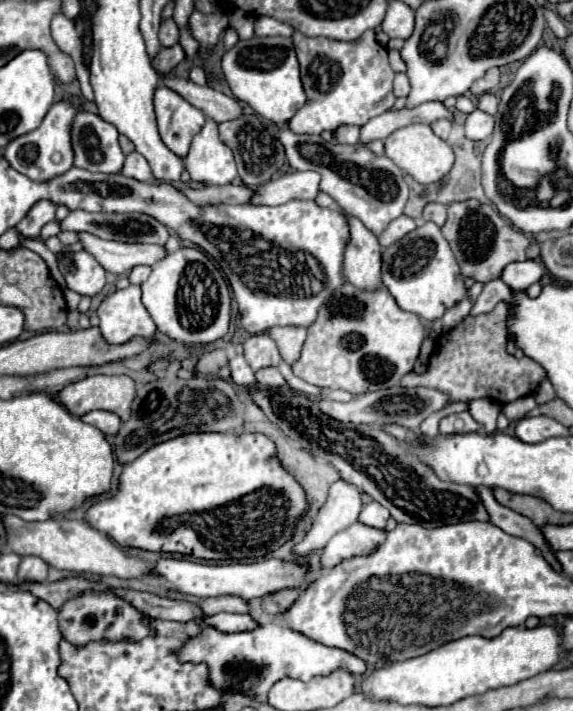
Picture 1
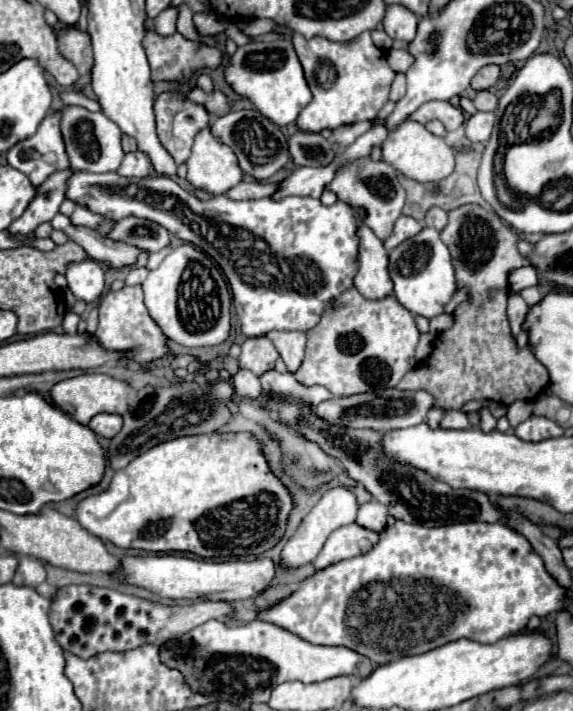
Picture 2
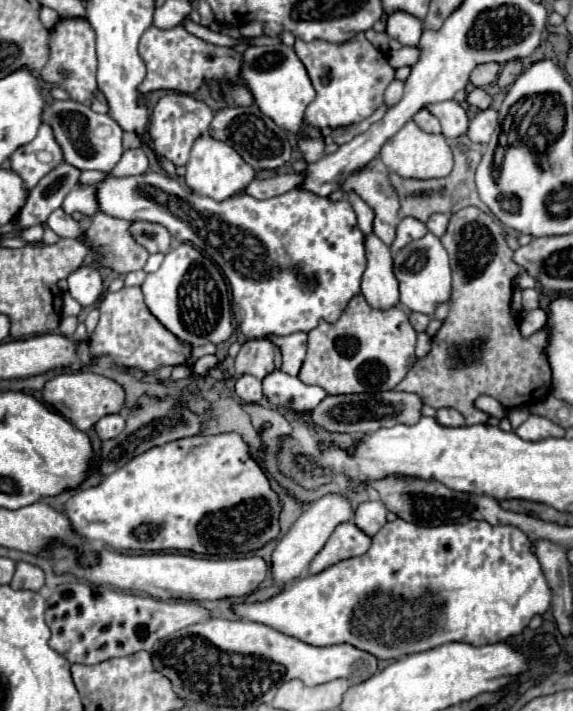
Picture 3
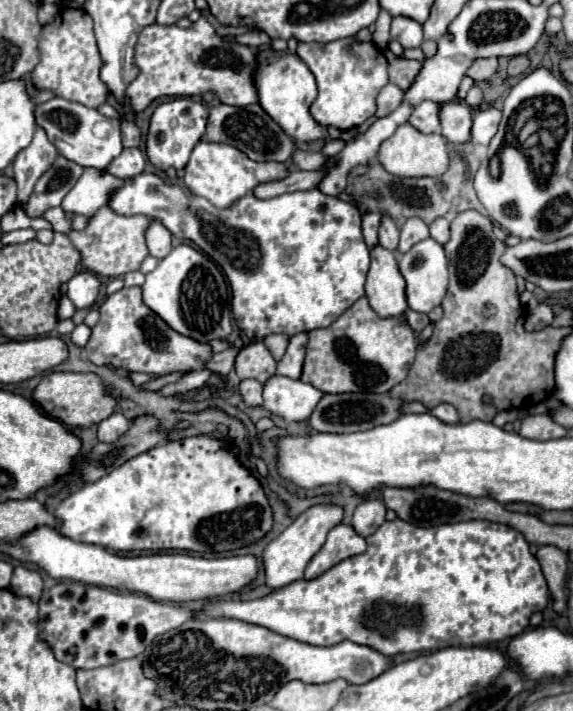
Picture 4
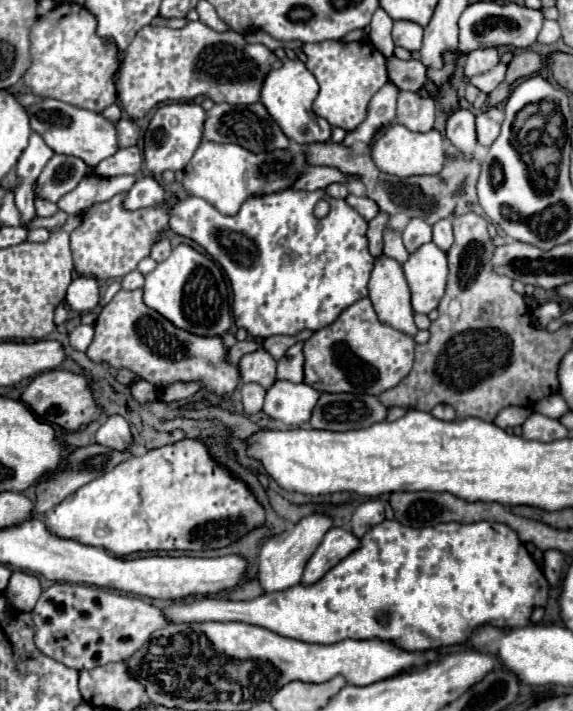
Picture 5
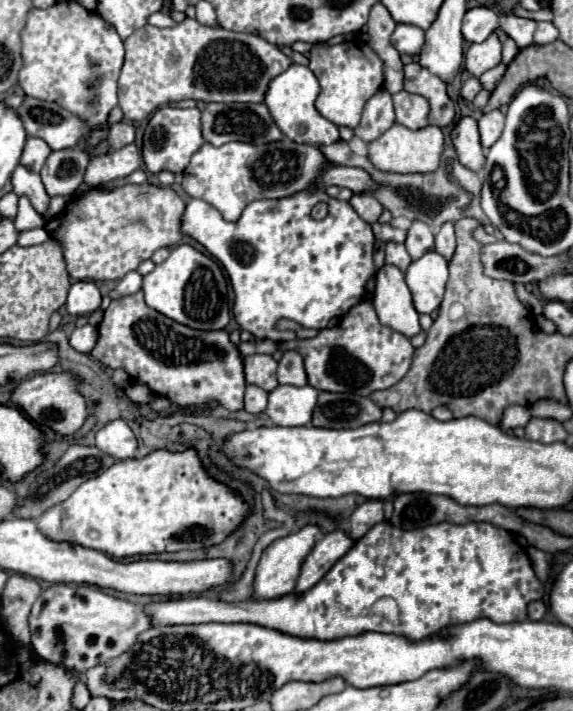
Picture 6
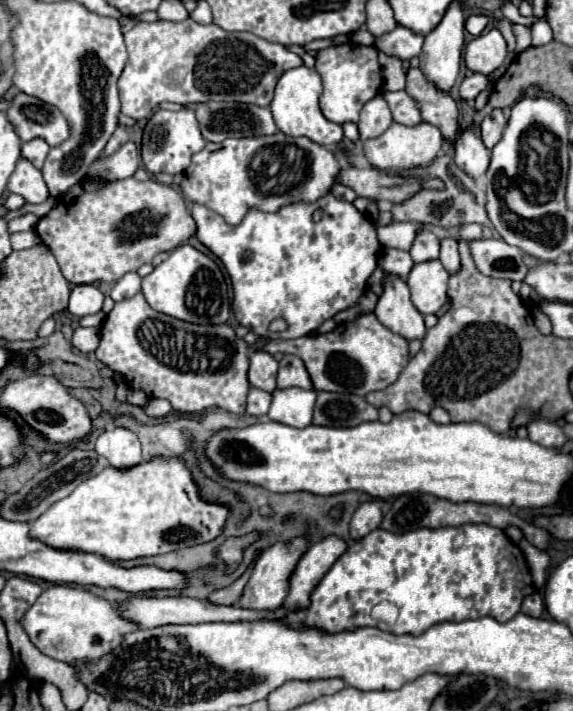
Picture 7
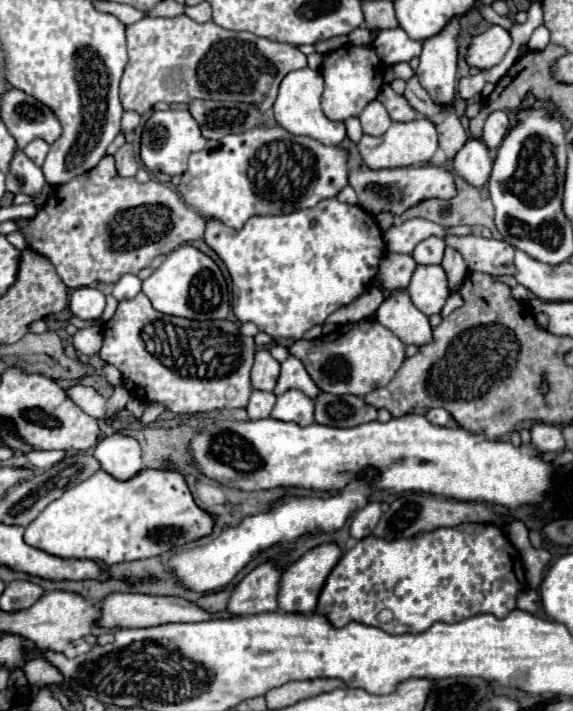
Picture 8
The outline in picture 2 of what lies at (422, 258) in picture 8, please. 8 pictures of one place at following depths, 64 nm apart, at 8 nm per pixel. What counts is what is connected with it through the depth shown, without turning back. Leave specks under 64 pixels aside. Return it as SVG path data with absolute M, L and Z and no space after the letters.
M400 216L392 228L392 236L388 236L388 240L384 240L384 248L386 250L396 248L400 242L416 236L420 230L422 230L422 224L418 220L412 220L410 216Z

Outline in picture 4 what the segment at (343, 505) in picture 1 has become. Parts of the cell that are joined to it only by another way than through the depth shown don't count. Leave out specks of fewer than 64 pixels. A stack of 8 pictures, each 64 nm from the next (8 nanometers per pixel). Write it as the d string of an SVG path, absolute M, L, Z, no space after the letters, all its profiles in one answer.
M316 504L310 506L306 512L302 512L292 526L288 526L276 540L272 540L264 550L264 572L266 572L266 584L270 588L282 588L290 582L296 582L304 576L306 564L312 560L312 556L324 546L324 540L328 532L338 526L344 518L344 508L338 504Z

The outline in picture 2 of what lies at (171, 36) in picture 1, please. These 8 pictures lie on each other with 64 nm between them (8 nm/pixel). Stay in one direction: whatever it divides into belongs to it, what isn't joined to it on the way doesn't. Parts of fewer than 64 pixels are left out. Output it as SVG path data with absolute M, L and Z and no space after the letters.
M168 7L168 10L160 12L154 20L154 26L156 26L156 32L160 36L172 36L176 34L176 16L178 16L178 7Z

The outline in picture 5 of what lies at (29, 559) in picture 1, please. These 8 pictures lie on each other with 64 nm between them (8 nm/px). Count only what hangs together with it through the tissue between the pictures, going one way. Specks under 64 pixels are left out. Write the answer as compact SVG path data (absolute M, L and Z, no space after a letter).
M14 570L4 594L14 610L32 610L42 594L42 586L38 576L24 570Z

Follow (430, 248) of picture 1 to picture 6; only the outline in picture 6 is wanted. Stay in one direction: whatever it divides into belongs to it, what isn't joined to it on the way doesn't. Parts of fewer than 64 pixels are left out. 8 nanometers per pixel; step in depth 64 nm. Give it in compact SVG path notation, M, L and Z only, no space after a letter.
M428 250L420 260L412 260L406 270L406 284L412 292L414 308L420 314L430 314L438 310L444 296L446 280L448 262L436 250Z

